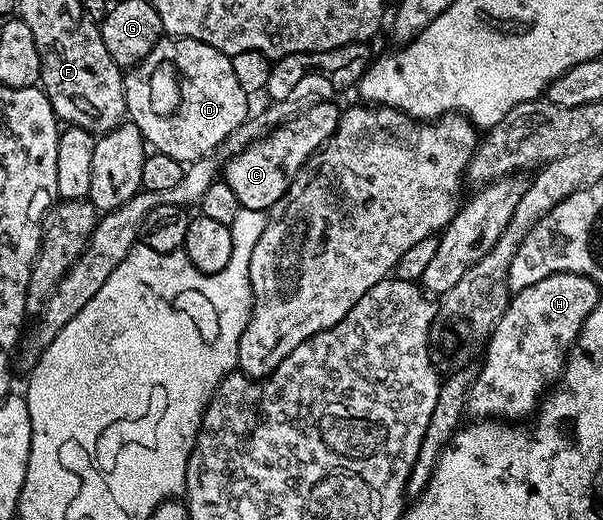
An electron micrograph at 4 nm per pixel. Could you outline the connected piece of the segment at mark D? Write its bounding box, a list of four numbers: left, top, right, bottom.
[123,36,251,163]

